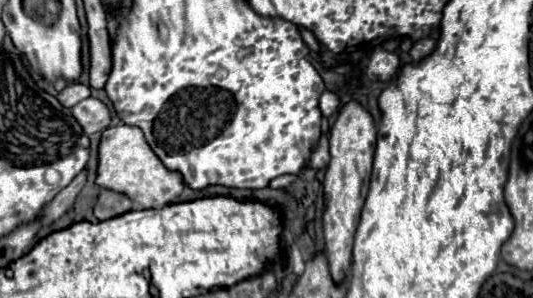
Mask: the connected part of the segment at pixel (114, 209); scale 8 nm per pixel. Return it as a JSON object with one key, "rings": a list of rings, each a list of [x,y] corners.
{"rings":[[[103,189],[103,191],[99,193],[97,203],[95,203],[93,215],[95,215],[99,221],[107,221],[107,219],[119,217],[119,215],[129,213],[129,211],[133,211],[131,199],[127,199],[125,195],[119,195],[119,193],[113,193],[113,191]]]}

